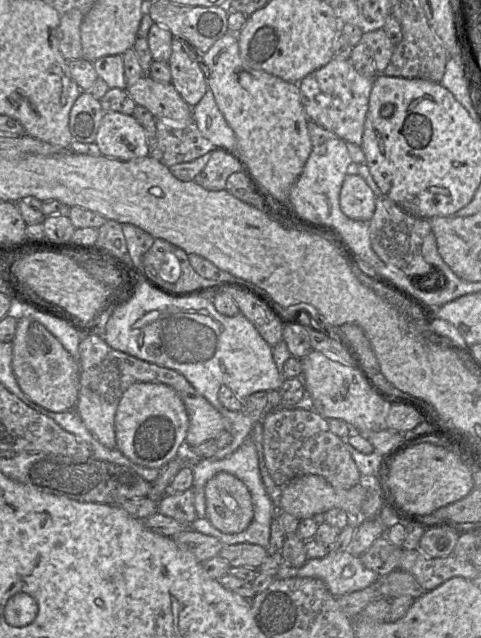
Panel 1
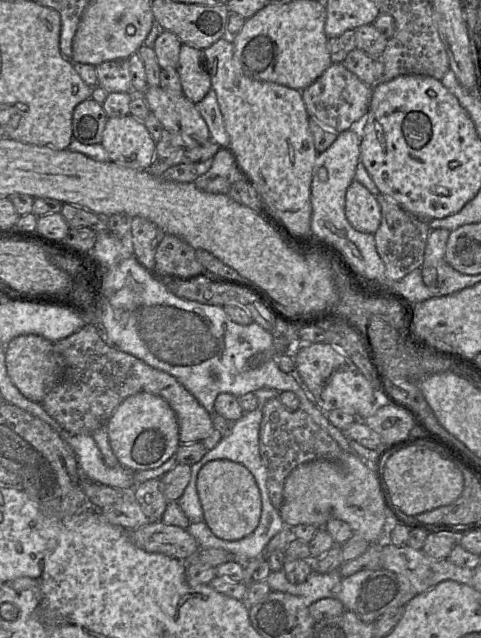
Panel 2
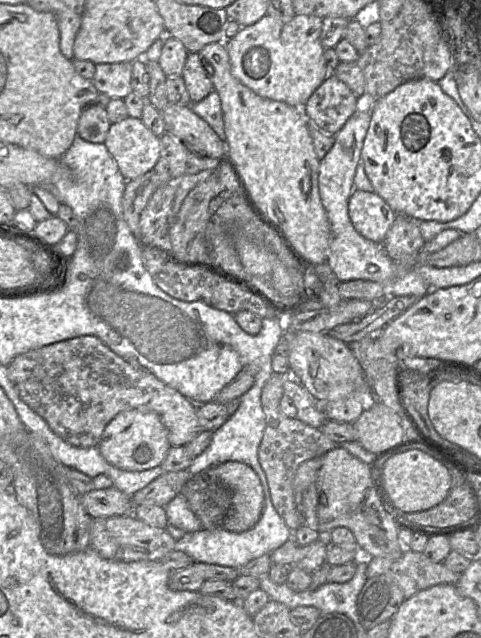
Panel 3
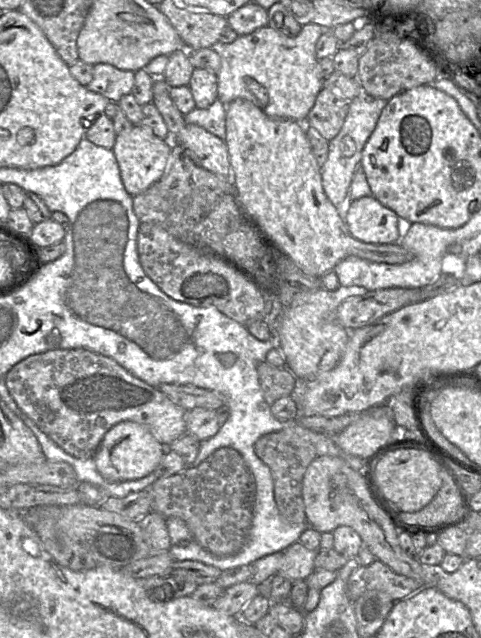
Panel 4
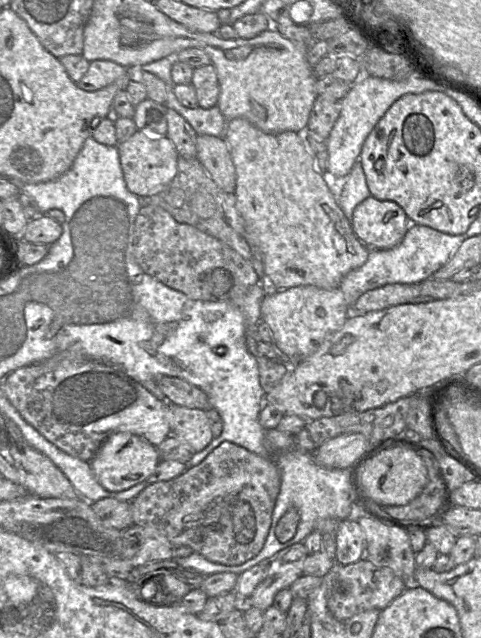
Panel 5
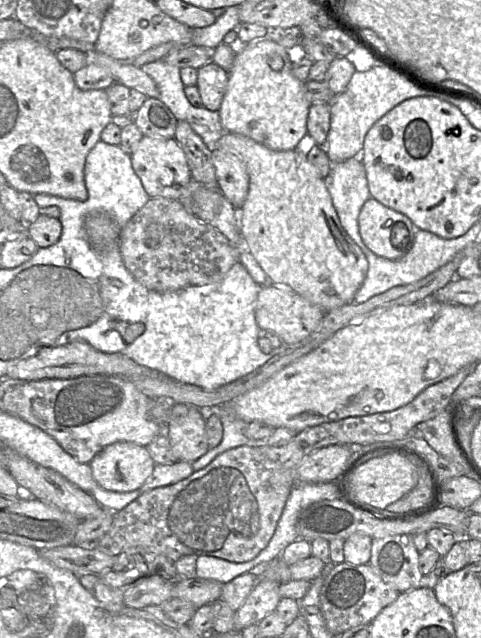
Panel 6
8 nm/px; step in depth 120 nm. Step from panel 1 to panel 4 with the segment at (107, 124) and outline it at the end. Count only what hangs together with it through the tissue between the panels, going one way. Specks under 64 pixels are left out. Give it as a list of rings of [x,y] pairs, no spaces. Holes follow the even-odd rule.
[[[136,124],[129,131],[116,135],[112,151],[128,194],[136,196],[160,180],[165,172],[172,142],[171,139],[160,139],[141,124]]]

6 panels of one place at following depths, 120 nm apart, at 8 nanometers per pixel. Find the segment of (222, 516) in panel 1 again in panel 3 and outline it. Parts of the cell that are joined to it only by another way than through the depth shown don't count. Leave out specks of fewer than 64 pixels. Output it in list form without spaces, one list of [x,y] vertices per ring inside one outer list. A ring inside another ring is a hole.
[[[227,461],[204,471],[210,480],[219,481],[231,492],[232,503],[223,528],[242,533],[254,527],[264,509],[264,492],[257,473],[237,461]]]

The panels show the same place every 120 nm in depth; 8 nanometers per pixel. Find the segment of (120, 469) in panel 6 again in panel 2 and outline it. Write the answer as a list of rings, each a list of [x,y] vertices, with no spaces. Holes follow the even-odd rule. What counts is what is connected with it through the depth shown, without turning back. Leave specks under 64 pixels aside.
[[[140,392],[123,400],[106,423],[106,430],[119,464],[131,471],[160,467],[174,457],[180,446],[175,412],[163,397],[148,392]]]

